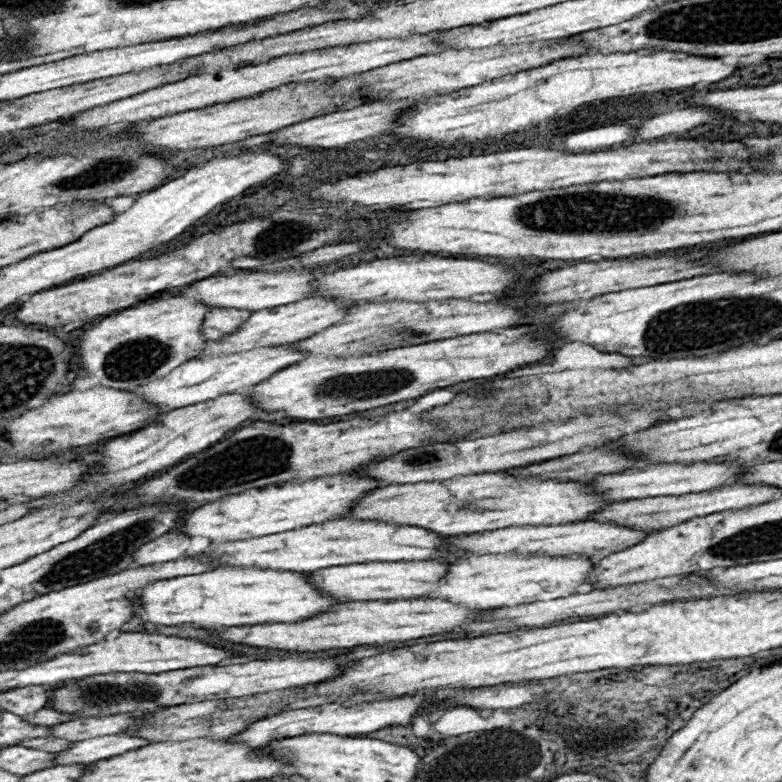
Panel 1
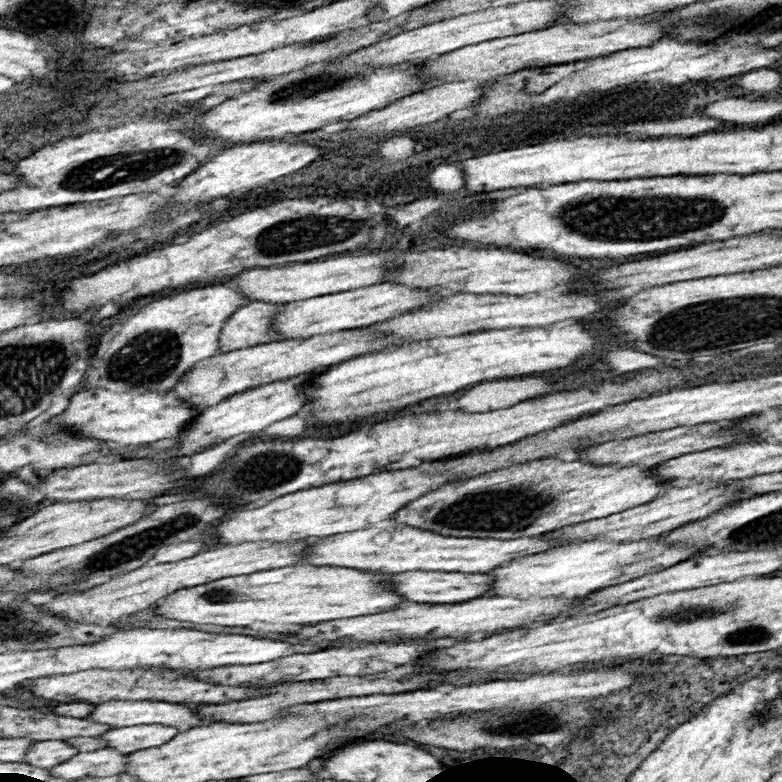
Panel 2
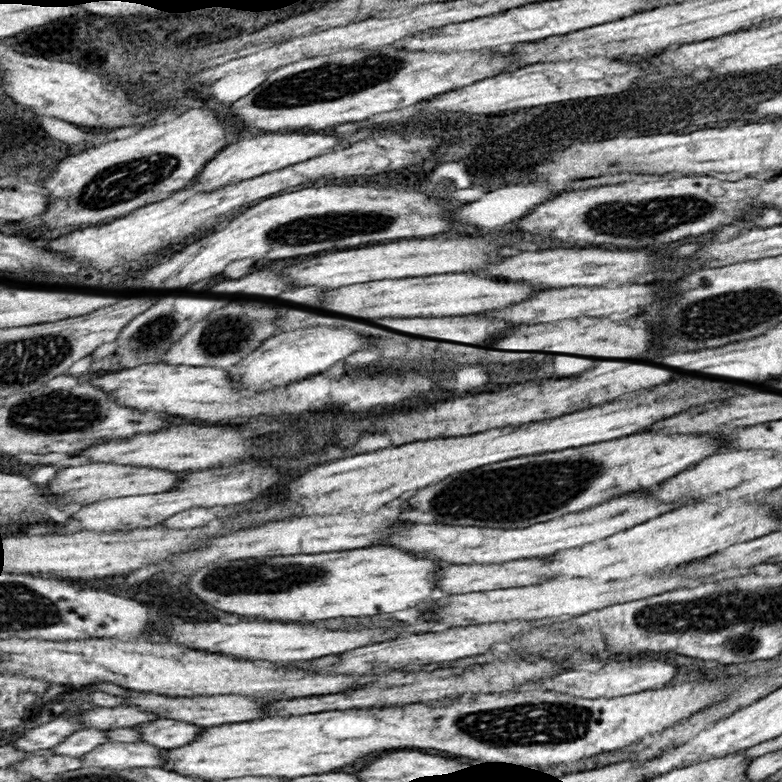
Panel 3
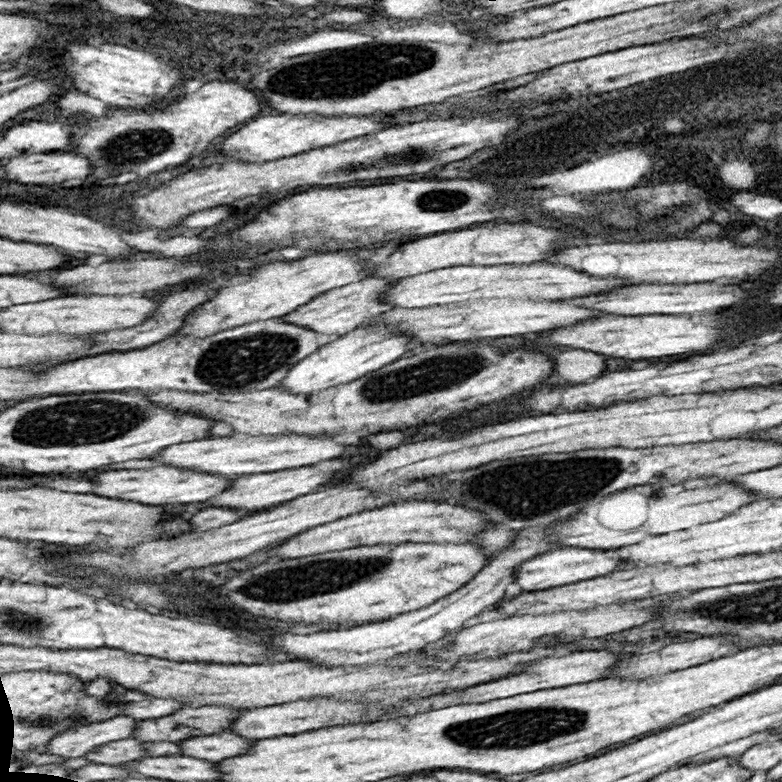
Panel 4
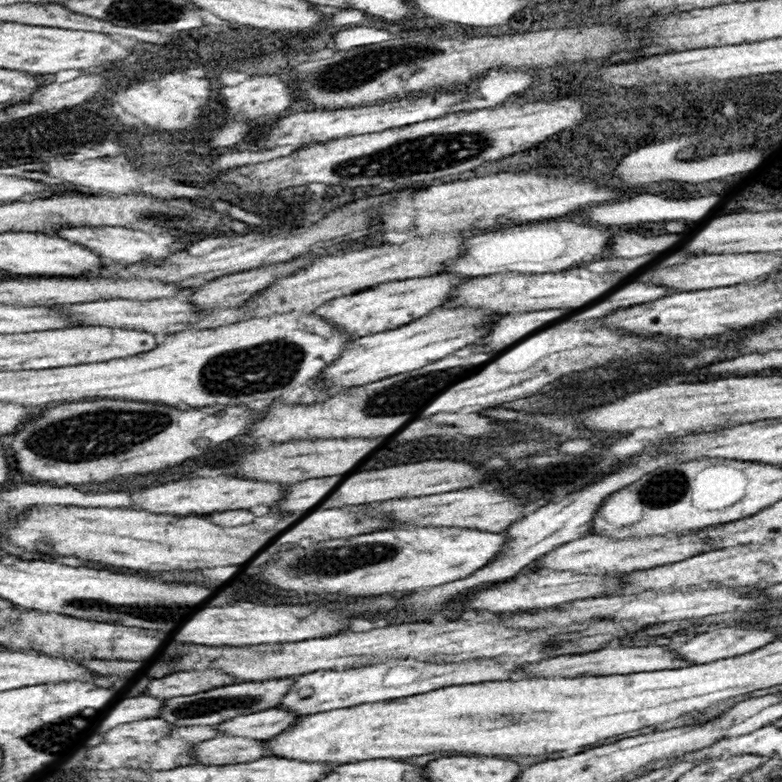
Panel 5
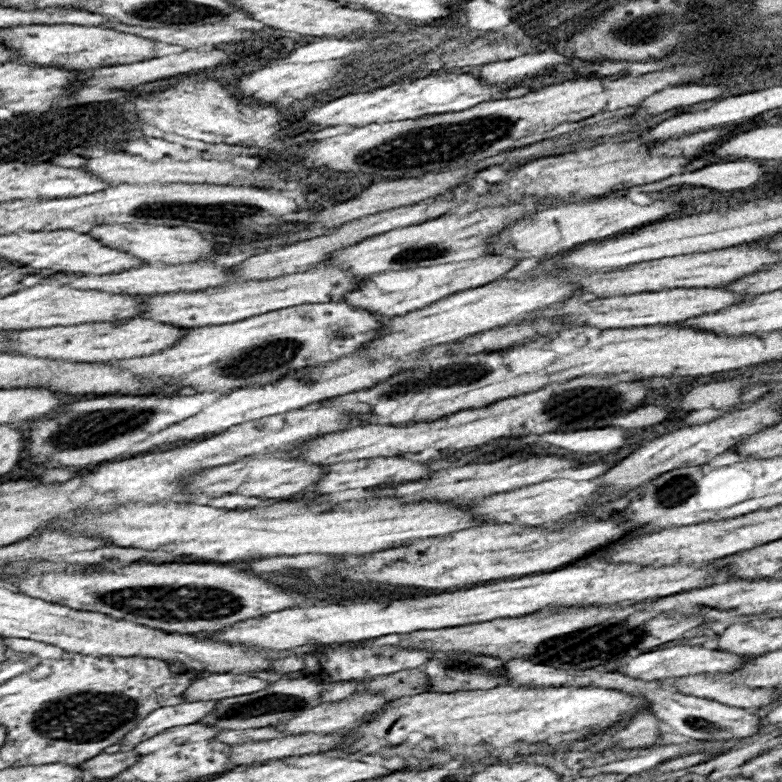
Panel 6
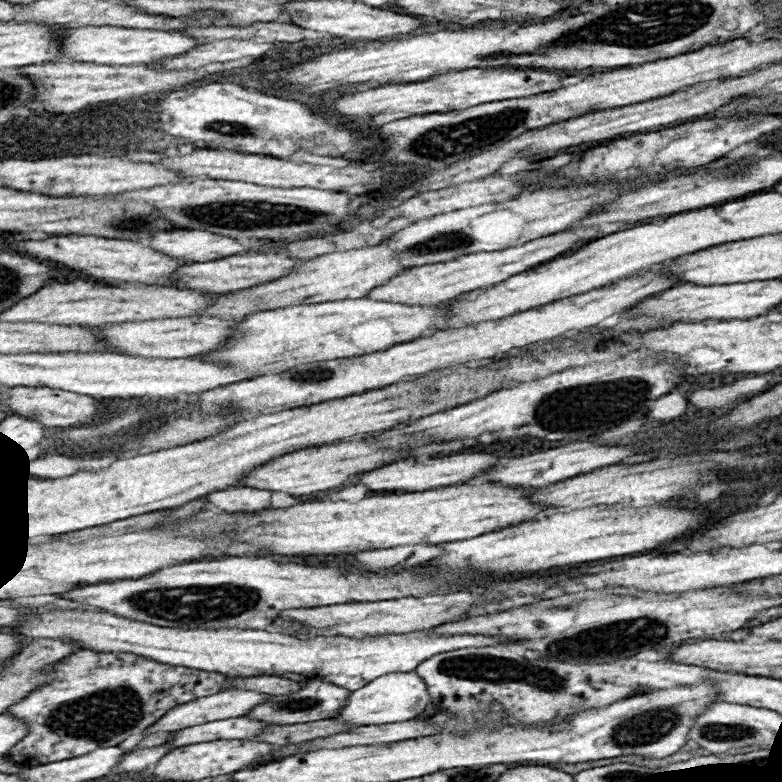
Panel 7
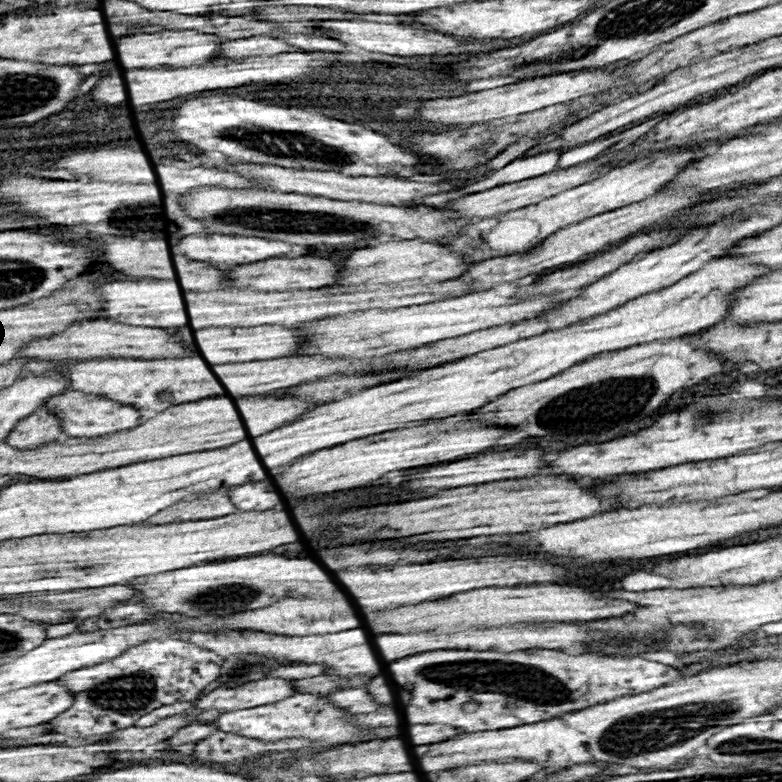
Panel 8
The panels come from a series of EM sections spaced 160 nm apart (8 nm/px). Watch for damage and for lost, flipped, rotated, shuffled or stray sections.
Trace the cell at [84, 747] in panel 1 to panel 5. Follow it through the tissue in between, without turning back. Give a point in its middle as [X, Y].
[268, 724]

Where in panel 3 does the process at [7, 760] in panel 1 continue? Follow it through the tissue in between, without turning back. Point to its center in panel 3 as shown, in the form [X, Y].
[80, 743]

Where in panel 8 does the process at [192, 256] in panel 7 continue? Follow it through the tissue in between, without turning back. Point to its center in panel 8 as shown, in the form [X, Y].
[209, 249]

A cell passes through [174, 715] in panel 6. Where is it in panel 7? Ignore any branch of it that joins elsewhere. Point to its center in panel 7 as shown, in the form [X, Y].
[228, 704]

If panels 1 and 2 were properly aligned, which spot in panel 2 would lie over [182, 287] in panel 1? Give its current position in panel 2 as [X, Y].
[184, 286]

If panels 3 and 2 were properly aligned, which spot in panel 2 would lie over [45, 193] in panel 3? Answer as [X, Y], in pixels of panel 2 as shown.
[46, 169]

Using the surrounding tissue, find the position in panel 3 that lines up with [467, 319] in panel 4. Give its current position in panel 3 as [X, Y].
[471, 329]

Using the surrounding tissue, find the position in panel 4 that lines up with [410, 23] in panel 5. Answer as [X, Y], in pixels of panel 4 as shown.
[406, 26]

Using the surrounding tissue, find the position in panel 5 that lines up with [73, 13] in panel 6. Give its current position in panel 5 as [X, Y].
[74, 14]

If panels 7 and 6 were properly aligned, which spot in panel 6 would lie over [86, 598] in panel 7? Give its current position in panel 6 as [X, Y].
[86, 598]

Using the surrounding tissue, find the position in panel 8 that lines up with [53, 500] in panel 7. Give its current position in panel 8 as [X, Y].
[61, 505]

